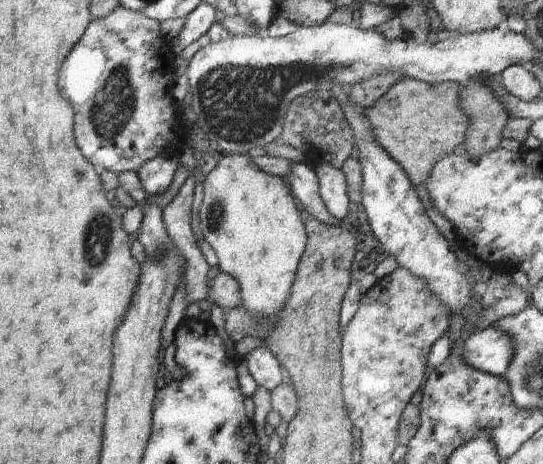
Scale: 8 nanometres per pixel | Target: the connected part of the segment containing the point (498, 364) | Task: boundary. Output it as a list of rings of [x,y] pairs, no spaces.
[[[498,328],[476,330],[464,342],[464,360],[476,370],[503,377],[514,356],[510,336]]]

